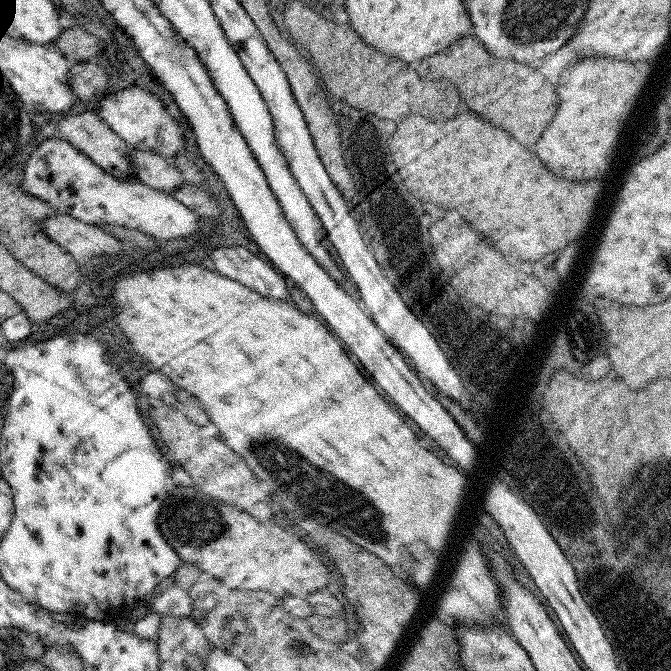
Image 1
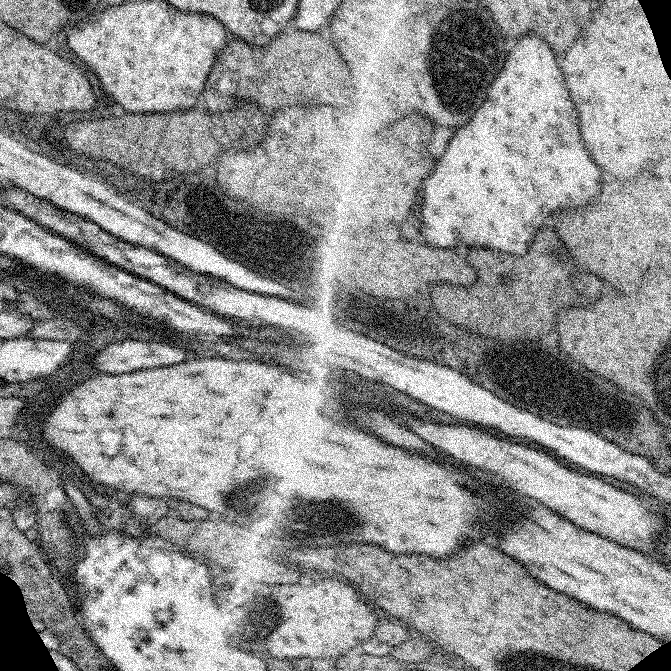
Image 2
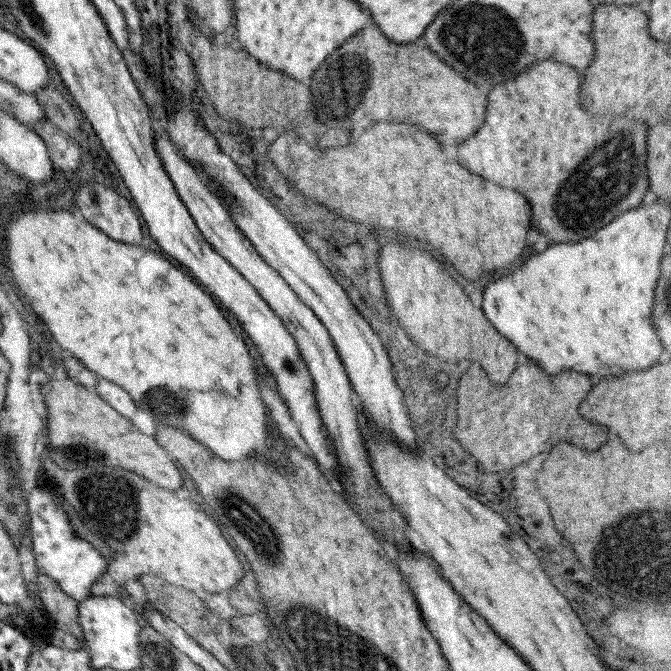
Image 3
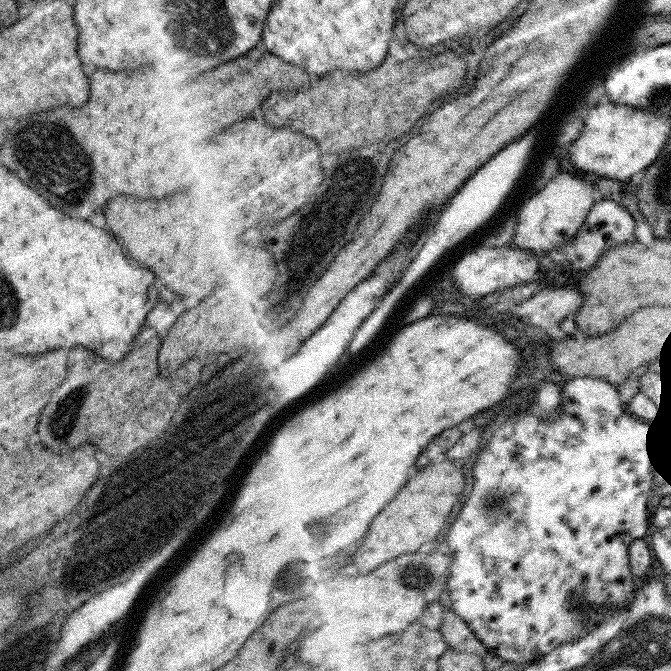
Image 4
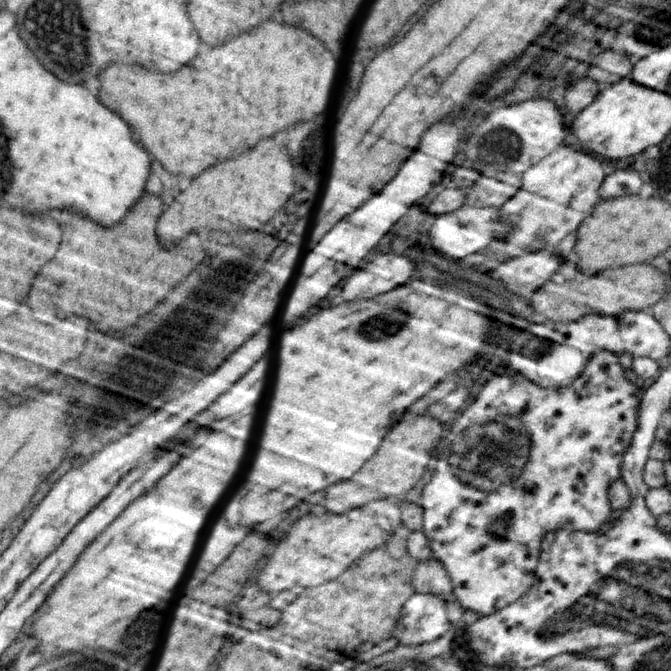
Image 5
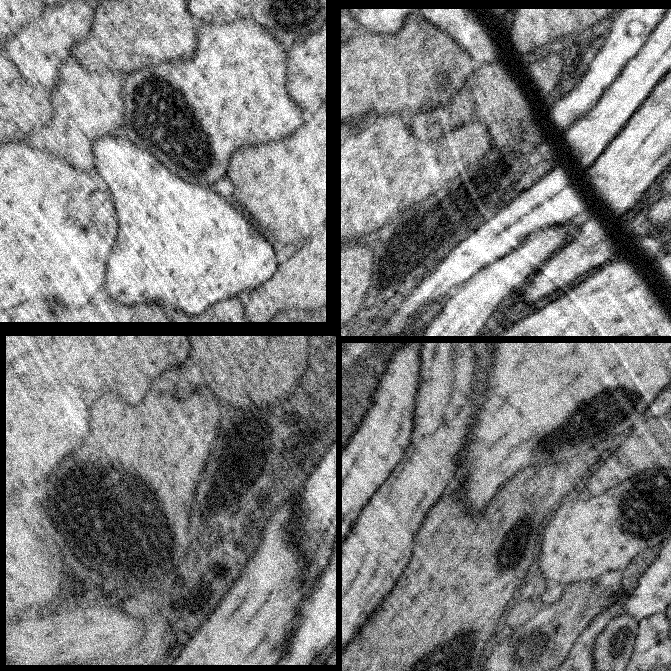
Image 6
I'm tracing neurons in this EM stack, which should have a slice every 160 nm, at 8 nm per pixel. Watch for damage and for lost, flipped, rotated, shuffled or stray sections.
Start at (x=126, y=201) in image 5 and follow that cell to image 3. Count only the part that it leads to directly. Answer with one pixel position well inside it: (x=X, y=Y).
(x=581, y=311)

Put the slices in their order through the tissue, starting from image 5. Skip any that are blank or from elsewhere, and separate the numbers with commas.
5, 4, 1, 2, 6, 3

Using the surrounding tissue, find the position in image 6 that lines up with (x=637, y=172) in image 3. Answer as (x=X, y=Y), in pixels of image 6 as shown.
(x=138, y=130)

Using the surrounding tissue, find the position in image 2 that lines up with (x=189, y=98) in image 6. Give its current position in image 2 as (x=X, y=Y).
(x=435, y=68)

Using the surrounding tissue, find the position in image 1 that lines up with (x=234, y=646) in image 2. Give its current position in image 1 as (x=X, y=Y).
(x=152, y=543)

